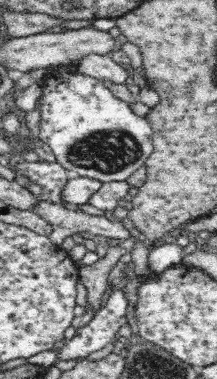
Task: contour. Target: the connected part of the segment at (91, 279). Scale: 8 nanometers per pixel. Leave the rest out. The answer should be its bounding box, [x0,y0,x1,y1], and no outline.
[78,246,128,315]

